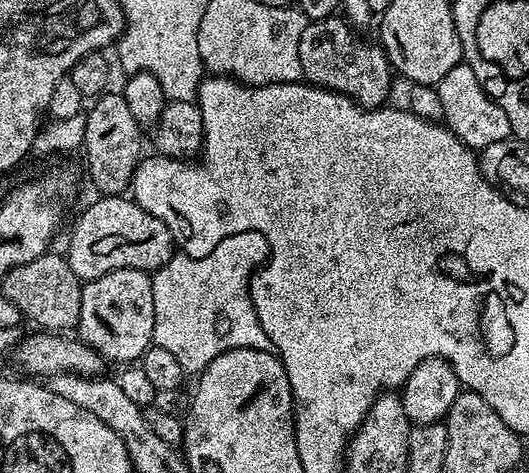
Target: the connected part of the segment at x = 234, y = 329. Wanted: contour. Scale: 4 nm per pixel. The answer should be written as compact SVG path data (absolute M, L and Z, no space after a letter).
M158 270L151 275L153 285L153 343L154 346L166 349L177 357L183 372L198 367L200 372L209 366L223 351L231 347L257 347L267 349L272 346L265 329L259 324L259 315L251 315L251 307L247 307L247 295L243 295L243 287L221 285L225 279L163 279Z

